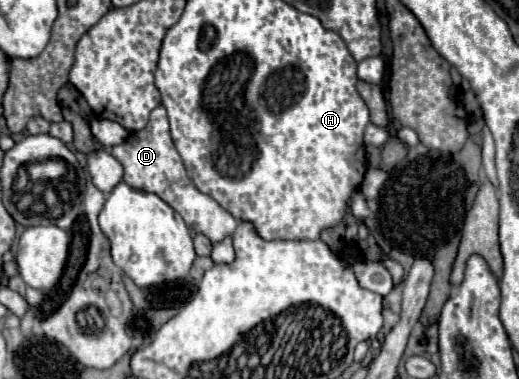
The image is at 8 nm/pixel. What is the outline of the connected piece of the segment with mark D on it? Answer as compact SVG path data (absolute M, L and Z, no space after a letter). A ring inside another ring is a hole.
M162 105L152 109L150 121L142 131L132 133L126 139L126 143L112 147L112 155L124 167L124 183L126 185L158 195L174 211L178 211L182 215L182 219L186 221L186 225L192 227L196 233L206 235L212 243L218 243L218 241L222 241L234 233L238 221L226 209L222 209L212 197L200 193L194 187L194 183L188 179L186 169L182 165L182 159L180 159L178 151L174 149L166 109Z

